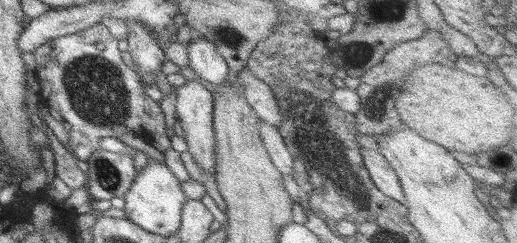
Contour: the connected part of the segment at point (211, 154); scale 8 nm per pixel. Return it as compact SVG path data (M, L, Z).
M185 80L181 87L175 88L175 116L183 130L183 140L197 166L204 173L215 175L215 142L212 131L212 94L203 87L202 82Z

